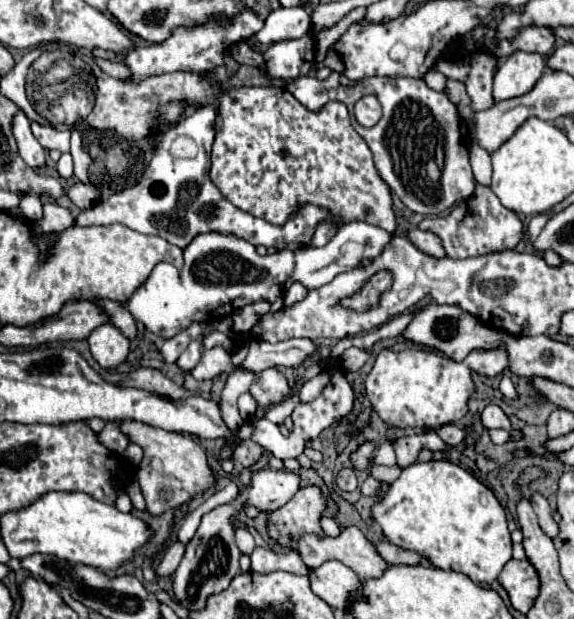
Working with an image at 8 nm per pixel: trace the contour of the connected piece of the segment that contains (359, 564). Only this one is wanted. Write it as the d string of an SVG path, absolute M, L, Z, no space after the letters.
M356 526L344 528L338 538L326 536L322 540L318 540L318 536L314 536L314 534L304 534L298 540L298 554L304 560L304 564L310 566L310 568L318 568L320 564L324 564L328 560L340 560L342 564L346 564L348 568L352 568L358 574L360 580L380 578L380 574L384 574L384 570L388 568L388 562L384 562L384 558L380 558L380 554L376 554L374 544L368 542L366 536Z

